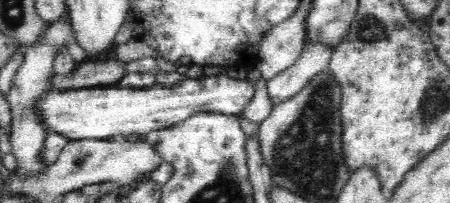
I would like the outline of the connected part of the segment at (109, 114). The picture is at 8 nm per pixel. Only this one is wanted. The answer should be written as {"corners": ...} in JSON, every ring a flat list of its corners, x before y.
{"corners":[[227,76,187,78,171,87,153,85,147,89,119,88,116,85,101,88,53,90,40,95,28,111,32,112,45,132,55,132,68,140,107,140,115,135,145,137,146,133,171,129,198,110,210,110,238,116,253,99,255,86,251,79,238,80]]}

